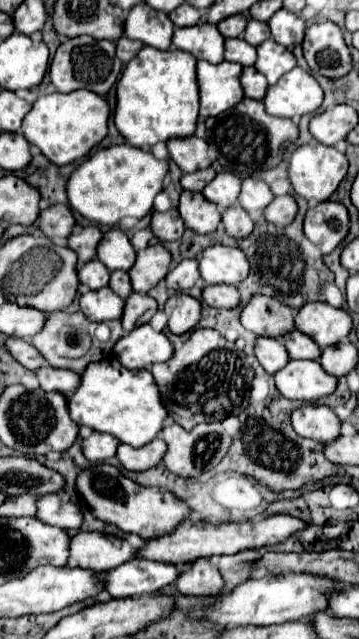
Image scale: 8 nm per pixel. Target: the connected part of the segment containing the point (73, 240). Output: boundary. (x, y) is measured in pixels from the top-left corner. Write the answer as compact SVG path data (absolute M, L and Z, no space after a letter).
M86 226L86 228L82 228L80 232L70 234L70 238L68 238L68 248L74 250L74 252L78 254L80 264L84 264L84 262L88 262L88 260L94 258L94 254L96 254L96 244L100 242L100 238L102 238L100 228L96 228L96 226Z

